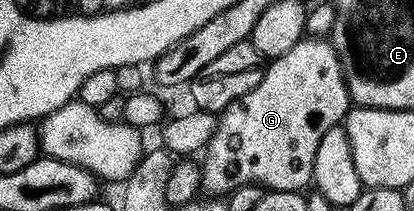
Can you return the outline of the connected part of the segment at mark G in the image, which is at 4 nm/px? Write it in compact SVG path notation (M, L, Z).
M327 39L298 41L285 55L264 68L261 83L218 114L215 130L201 153L202 192L229 195L242 185L261 185L276 193L297 193L312 184L313 159L325 131L340 124L352 108L343 66L334 45Z

